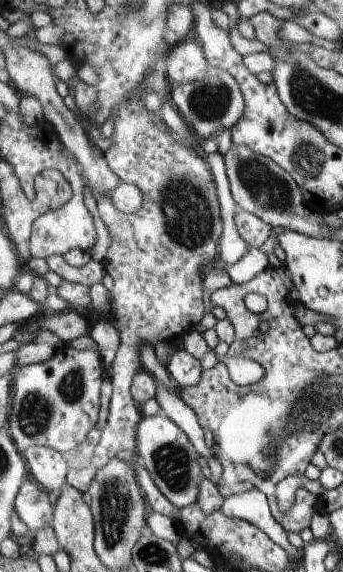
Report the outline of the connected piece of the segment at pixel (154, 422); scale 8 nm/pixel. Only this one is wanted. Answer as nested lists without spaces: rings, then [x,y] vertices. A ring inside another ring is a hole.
[[[162,414],[143,418],[138,425],[138,446],[135,451],[143,467],[149,470],[157,487],[178,508],[197,504],[201,493],[202,457],[190,442],[189,436],[172,419]]]

